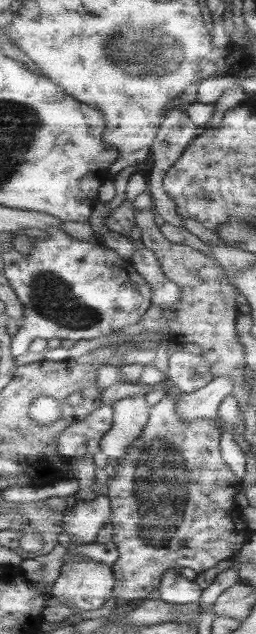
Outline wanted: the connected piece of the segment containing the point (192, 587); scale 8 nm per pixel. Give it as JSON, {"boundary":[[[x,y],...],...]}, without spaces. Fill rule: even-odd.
{"boundary":[[[175,569],[164,575],[157,590],[162,601],[182,605],[198,604],[204,591],[198,583],[186,579]]]}

